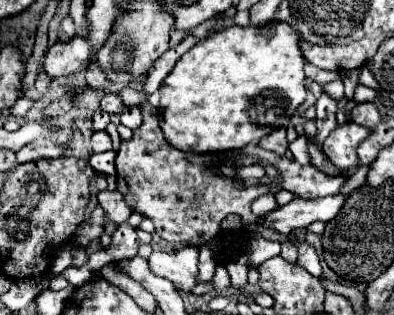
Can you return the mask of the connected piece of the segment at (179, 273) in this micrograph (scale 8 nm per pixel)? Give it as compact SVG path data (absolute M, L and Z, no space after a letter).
M185 246L177 252L153 252L149 256L149 266L151 270L167 278L175 284L175 288L191 292L193 286L197 284L195 274L197 274L197 258L199 258L199 248L195 246Z

